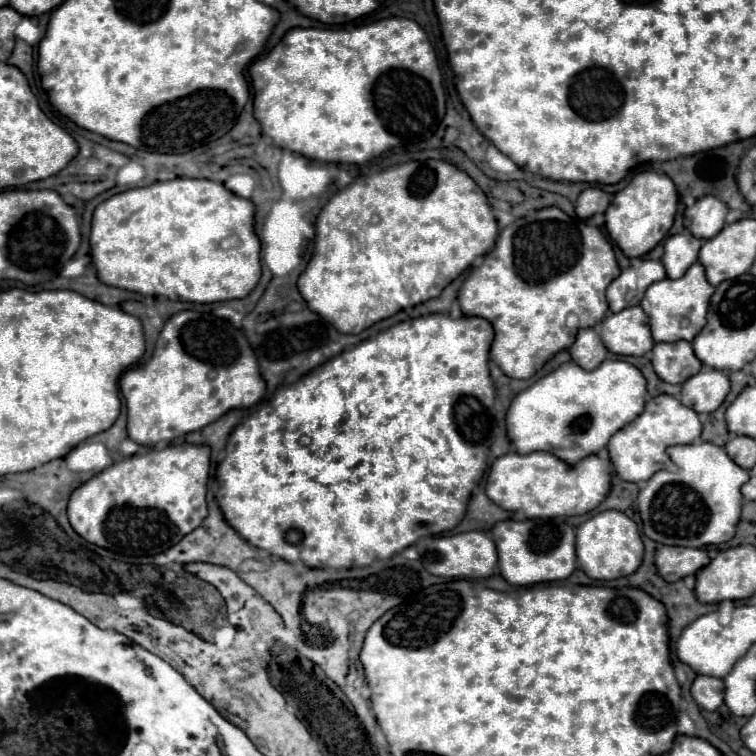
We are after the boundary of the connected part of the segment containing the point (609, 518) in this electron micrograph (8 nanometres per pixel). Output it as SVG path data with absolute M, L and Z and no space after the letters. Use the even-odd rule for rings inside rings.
M603 511L577 527L577 567L591 579L617 579L637 571L643 561L643 541L639 527L621 511Z

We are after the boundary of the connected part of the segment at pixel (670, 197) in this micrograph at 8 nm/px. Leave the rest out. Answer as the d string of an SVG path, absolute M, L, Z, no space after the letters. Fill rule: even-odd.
M657 171L637 173L631 179L631 183L615 195L613 203L605 211L605 219L607 219L605 227L609 237L619 245L619 249L629 259L647 255L671 229L677 211L677 199L679 199L677 189L665 173L657 173Z

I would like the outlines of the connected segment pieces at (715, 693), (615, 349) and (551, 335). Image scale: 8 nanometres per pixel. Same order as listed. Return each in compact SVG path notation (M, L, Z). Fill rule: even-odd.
M697 675L691 685L691 695L705 711L715 711L723 703L723 681L709 675Z
M627 307L619 313L609 313L601 321L601 337L607 349L615 355L641 357L655 345L649 319L641 307Z
M547 207L541 211L529 211L519 221L511 223L499 233L495 249L485 255L481 267L477 267L459 289L459 305L463 315L475 315L487 319L495 329L495 341L491 345L491 361L495 361L507 377L513 379L531 379L547 361L551 361L559 351L569 349L575 341L575 333L583 327L595 327L605 313L609 303L605 299L607 285L619 277L621 269L615 261L611 243L603 233L569 217L557 207ZM567 317L577 317L577 329L567 327Z

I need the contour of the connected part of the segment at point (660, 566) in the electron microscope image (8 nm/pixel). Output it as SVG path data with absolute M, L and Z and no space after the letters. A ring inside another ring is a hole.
M659 547L655 553L655 565L665 581L679 581L687 575L695 575L709 557L703 549L679 549L679 547Z

